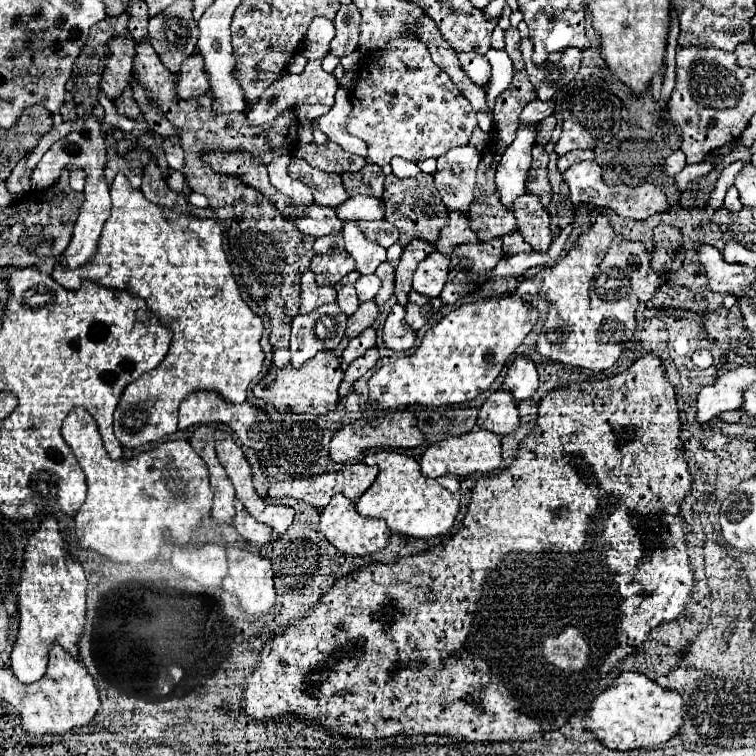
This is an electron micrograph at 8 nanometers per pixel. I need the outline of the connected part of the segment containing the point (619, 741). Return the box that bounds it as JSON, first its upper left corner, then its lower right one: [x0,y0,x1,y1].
[583,672,683,750]

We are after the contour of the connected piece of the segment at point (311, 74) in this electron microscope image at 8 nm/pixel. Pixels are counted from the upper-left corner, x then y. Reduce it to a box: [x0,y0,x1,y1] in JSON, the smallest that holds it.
[247,58,337,124]

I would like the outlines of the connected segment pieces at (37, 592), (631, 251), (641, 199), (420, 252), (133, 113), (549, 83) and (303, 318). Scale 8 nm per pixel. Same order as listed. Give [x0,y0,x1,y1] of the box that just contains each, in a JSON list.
[[11,514,85,682],[523,216,663,370],[565,162,669,220],[395,240,435,306],[115,88,141,120],[521,38,583,100],[291,302,347,368]]

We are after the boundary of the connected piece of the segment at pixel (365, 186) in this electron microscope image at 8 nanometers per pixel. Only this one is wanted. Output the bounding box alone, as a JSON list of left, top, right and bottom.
[341,162,385,198]

